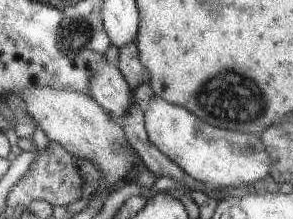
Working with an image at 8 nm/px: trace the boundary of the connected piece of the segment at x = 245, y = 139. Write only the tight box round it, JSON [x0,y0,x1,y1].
[142,95,269,187]

